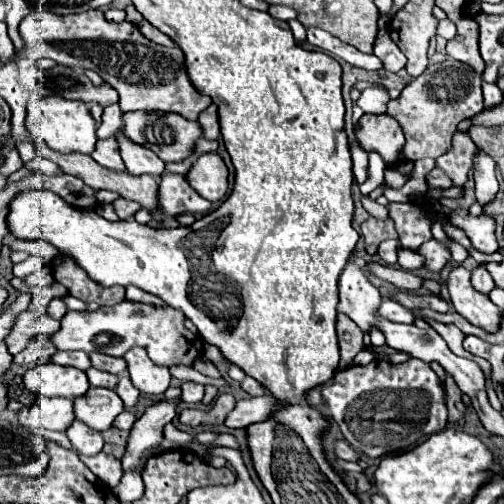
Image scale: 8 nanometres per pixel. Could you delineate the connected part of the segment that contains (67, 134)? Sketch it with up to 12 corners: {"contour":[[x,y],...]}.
{"contour":[[41,97],[25,127],[59,153],[89,153],[97,123],[85,103]]}

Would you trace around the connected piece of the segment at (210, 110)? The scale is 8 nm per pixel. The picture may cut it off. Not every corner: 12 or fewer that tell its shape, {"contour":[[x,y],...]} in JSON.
{"contour":[[209,105],[199,115],[203,137],[215,141],[219,119],[215,105]]}

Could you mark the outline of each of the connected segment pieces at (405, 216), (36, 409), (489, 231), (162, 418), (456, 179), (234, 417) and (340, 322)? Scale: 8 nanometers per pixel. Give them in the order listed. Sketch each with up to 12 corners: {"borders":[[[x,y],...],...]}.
{"borders":[[[391,203],[399,243],[419,249],[431,239],[423,203]],[[39,397],[17,413],[21,425],[67,431],[73,401]],[[453,209],[449,221],[465,231],[473,249],[495,253],[495,219]],[[181,399],[149,405],[135,421],[123,469],[133,469],[163,439]],[[469,133],[437,159],[455,185],[465,185],[477,151]],[[271,395],[241,399],[225,417],[239,429],[267,419],[283,403]],[[337,317],[337,337],[343,361],[363,349],[361,329]]]}

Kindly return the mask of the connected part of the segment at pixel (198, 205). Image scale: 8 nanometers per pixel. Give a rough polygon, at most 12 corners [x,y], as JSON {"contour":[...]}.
{"contour":[[161,175],[157,209],[161,227],[177,227],[181,213],[207,213],[211,203],[185,175]]}

